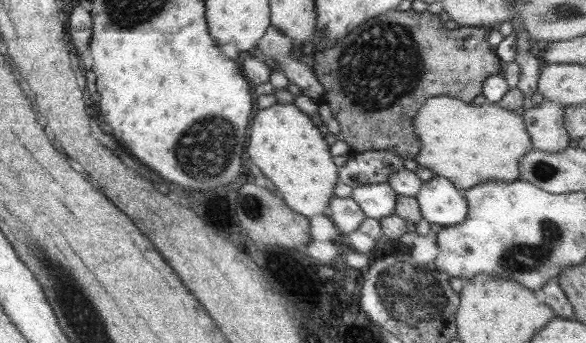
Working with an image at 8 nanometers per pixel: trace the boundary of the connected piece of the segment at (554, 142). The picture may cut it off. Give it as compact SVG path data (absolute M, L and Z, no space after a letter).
M543 100L538 107L531 107L522 113L534 150L555 153L569 145L563 108L561 104Z

